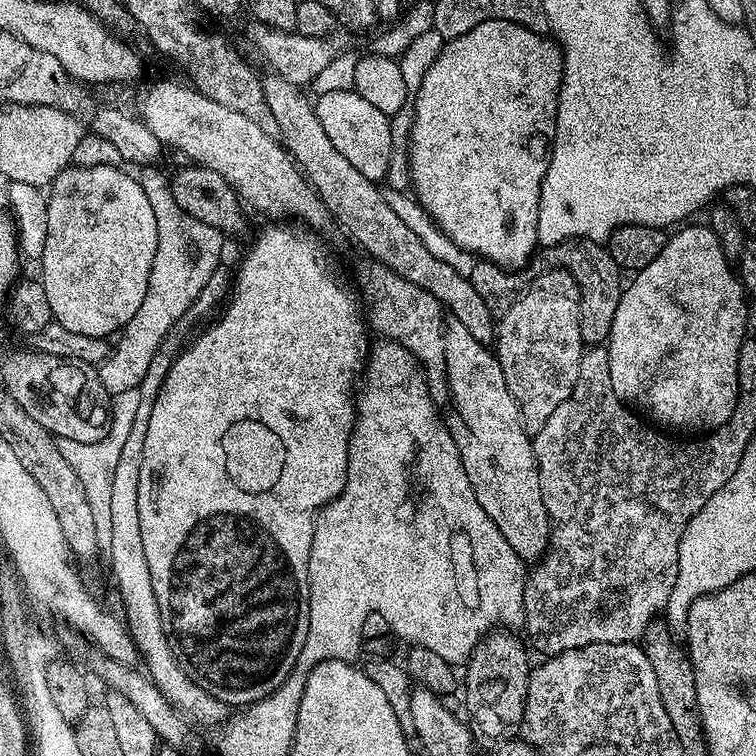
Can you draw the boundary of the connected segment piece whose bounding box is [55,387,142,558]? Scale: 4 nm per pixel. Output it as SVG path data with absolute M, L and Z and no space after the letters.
M136 387L111 397L108 433L98 441L100 448L76 448L76 443L72 444L72 448L68 448L68 444L64 444L66 438L55 437L62 458L66 458L66 462L73 468L74 474L78 474L78 479L82 481L82 491L86 494L86 499L90 501L90 511L94 518L94 527L97 530L99 555L104 558L108 556L111 547L110 497L114 466L118 464L118 454L122 454L122 446L126 442L126 437L130 435L130 426L134 422L140 399L142 399L142 394L138 394Z

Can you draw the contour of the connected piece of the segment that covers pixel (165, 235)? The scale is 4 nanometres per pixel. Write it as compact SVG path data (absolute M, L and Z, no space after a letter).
M140 180L142 190L146 190L146 198L150 198L150 206L154 210L154 218L158 222L158 250L154 254L154 266L150 270L150 282L146 286L146 298L142 298L142 306L138 306L138 314L134 314L131 323L127 329L119 333L118 339L122 343L129 346L132 350L118 349L111 355L114 362L118 362L120 366L126 368L127 371L135 371L140 366L138 354L134 349L138 346L145 351L145 359L154 358L156 351L161 349L164 339L168 336L168 331L175 326L176 320L180 320L192 308L192 303L199 298L204 292L204 287L212 280L212 275L216 272L216 267L220 264L220 251L226 243L225 237L216 228L211 228L206 222L198 222L198 218L190 218L190 214L186 214L182 210L182 206L178 206L178 202L174 202L172 197L172 185L160 180Z

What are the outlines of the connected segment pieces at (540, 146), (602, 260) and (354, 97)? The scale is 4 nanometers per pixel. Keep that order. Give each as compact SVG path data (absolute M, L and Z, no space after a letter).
M491 20L474 26L474 30L466 30L458 38L447 41L441 52L434 59L433 65L426 71L421 86L414 94L414 103L410 108L412 131L410 143L406 149L406 163L410 173L410 188L418 203L430 214L435 224L440 225L447 236L457 244L475 254L477 257L498 265L499 268L520 270L524 263L533 256L538 248L536 231L538 230L538 206L544 175L548 169L548 161L552 155L552 139L556 137L556 111L560 101L560 87L564 81L564 54L555 39L547 35L526 30L514 22Z
M563 240L553 248L544 248L539 253L544 268L565 268L576 279L580 287L578 307L580 309L580 333L585 345L600 346L607 341L610 326L614 322L614 310L618 310L622 291L622 269L610 258L607 247L594 240Z
M354 90L321 91L320 97L315 97L318 122L322 122L322 130L326 130L326 138L334 142L338 154L354 166L367 180L383 181L388 174L388 165L393 163L394 149L392 147L393 121L382 110L377 110L371 102L366 102L362 94Z

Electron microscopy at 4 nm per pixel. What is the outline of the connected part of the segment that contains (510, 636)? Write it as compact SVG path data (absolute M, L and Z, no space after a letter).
M493 630L488 635L481 636L472 655L466 661L468 673L465 676L463 673L462 676L464 704L468 707L467 719L479 735L481 732L482 735L489 736L492 742L507 742L524 727L524 707L530 671L529 649L525 641L520 641L516 634L512 630Z

